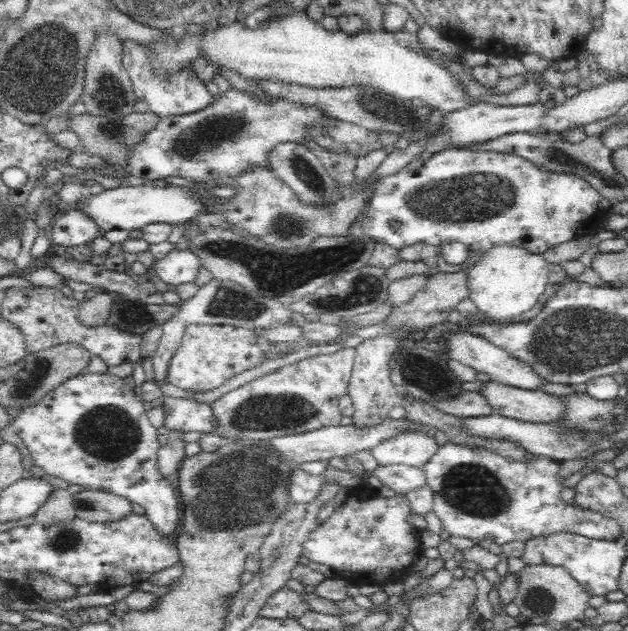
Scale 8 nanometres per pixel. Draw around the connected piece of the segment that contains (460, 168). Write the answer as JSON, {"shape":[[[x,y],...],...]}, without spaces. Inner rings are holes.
{"shape":[[[451,147],[434,152],[426,160],[417,158],[395,174],[381,177],[362,222],[362,230],[372,240],[391,243],[397,250],[413,243],[441,247],[449,242],[463,242],[469,249],[469,257],[460,266],[468,270],[495,246],[508,244],[533,254],[543,254],[551,246],[579,235],[593,234],[612,205],[612,201],[603,200],[600,192],[583,179],[565,173],[544,172],[540,166],[516,154]],[[391,218],[401,221],[398,230],[390,229],[387,225]]]}

